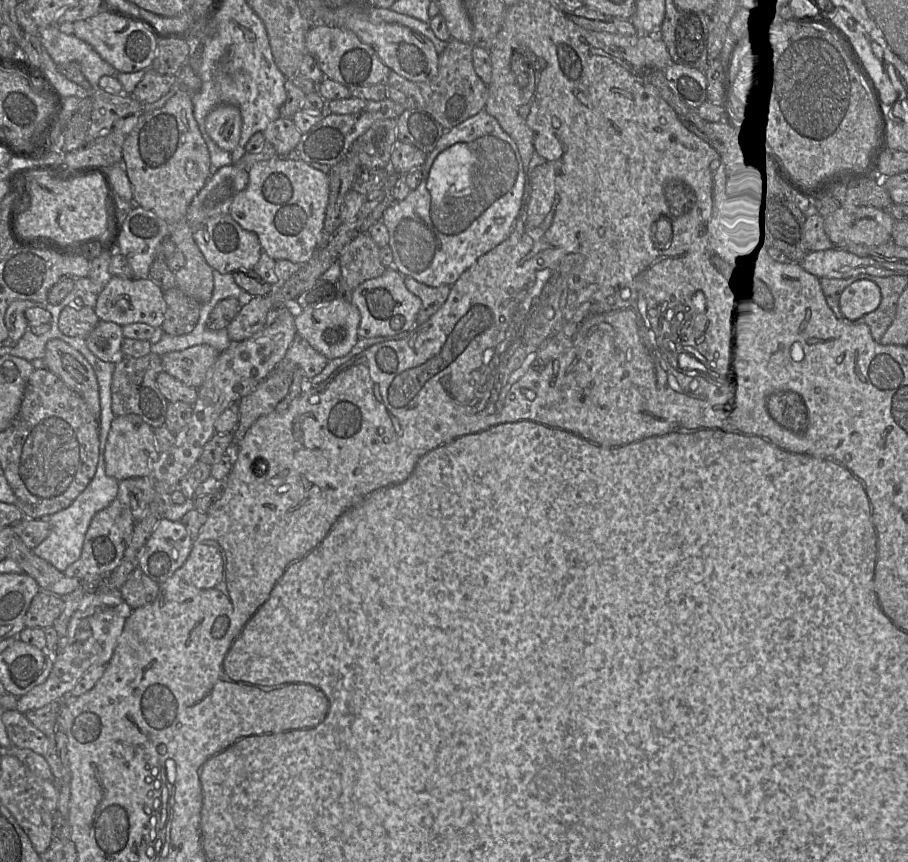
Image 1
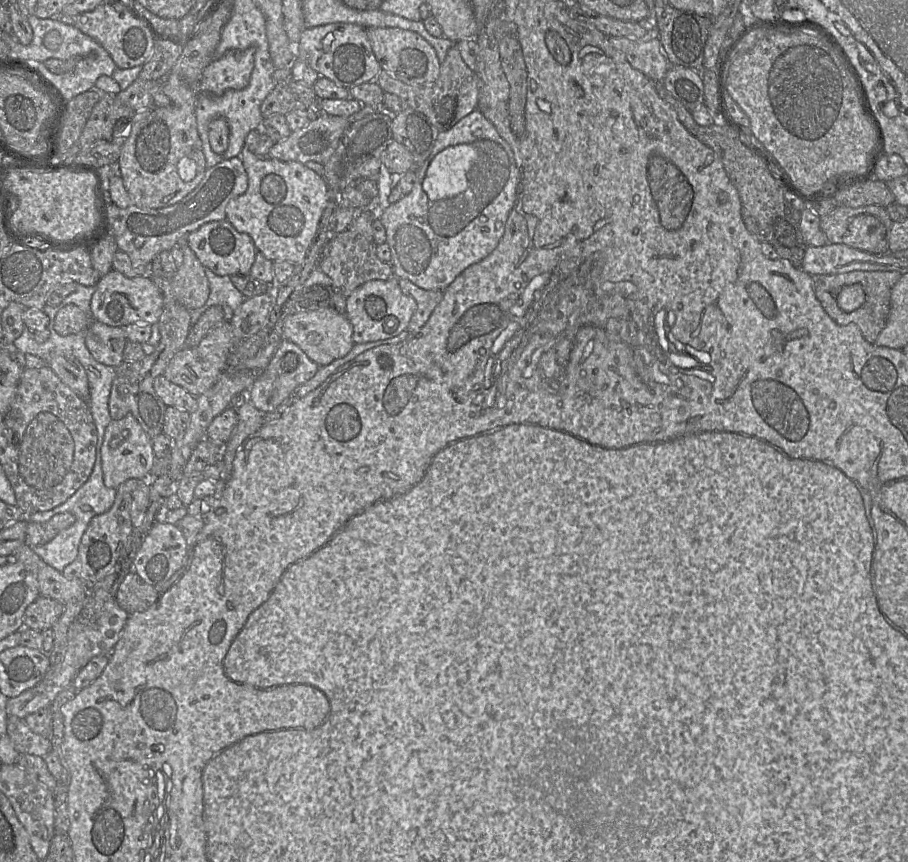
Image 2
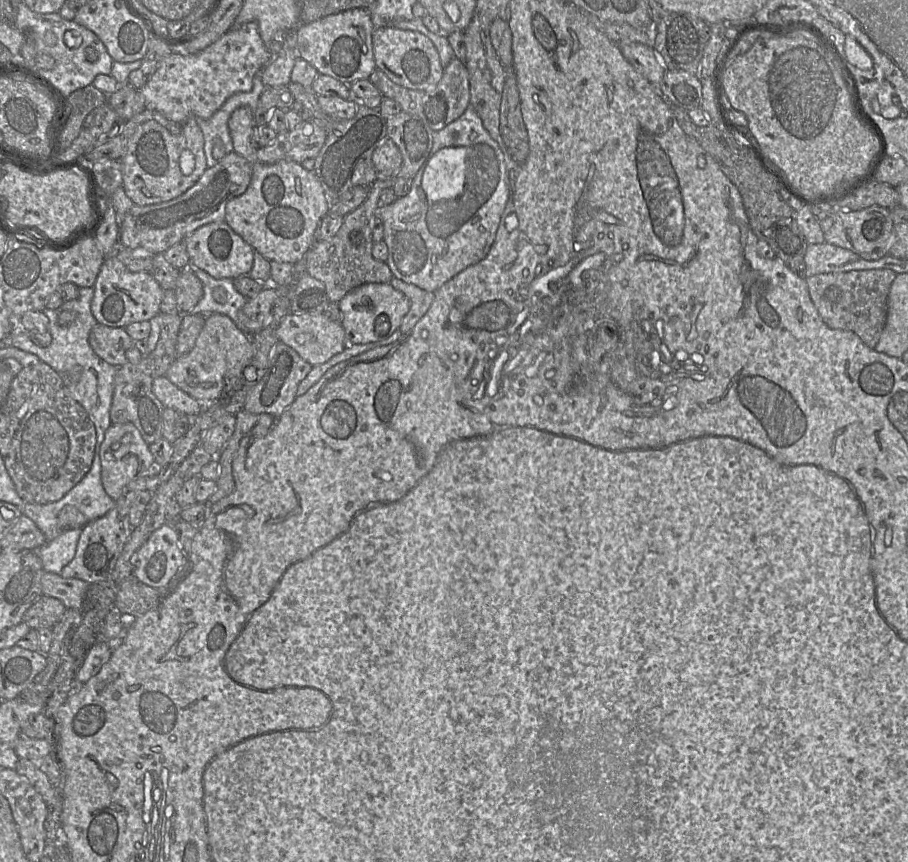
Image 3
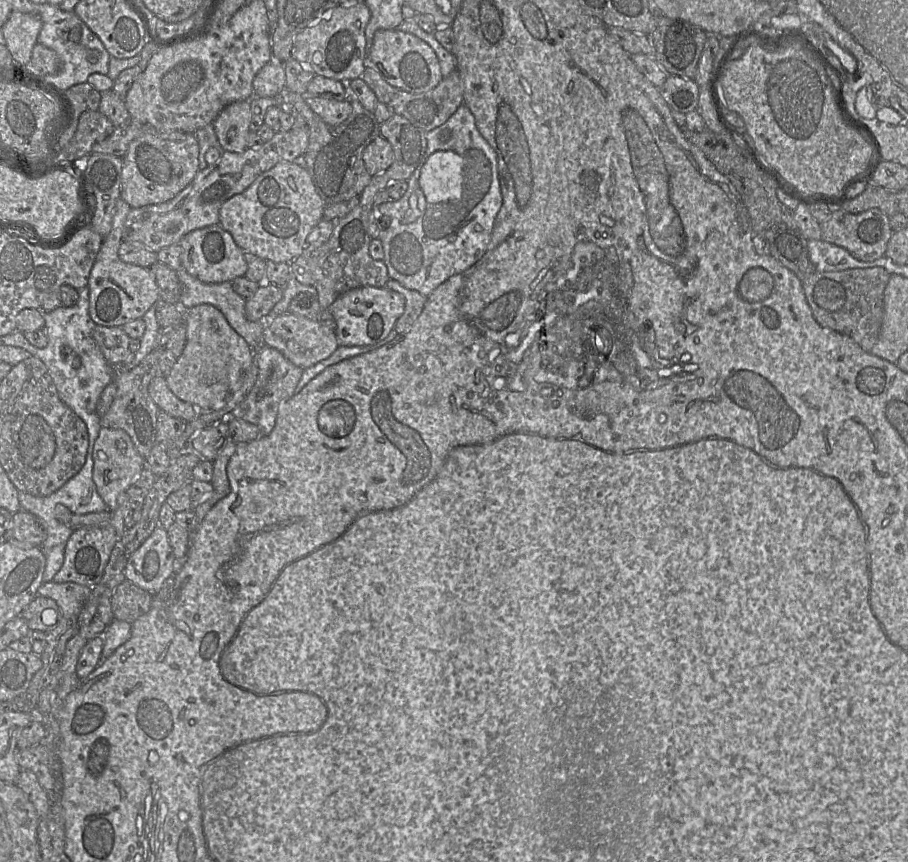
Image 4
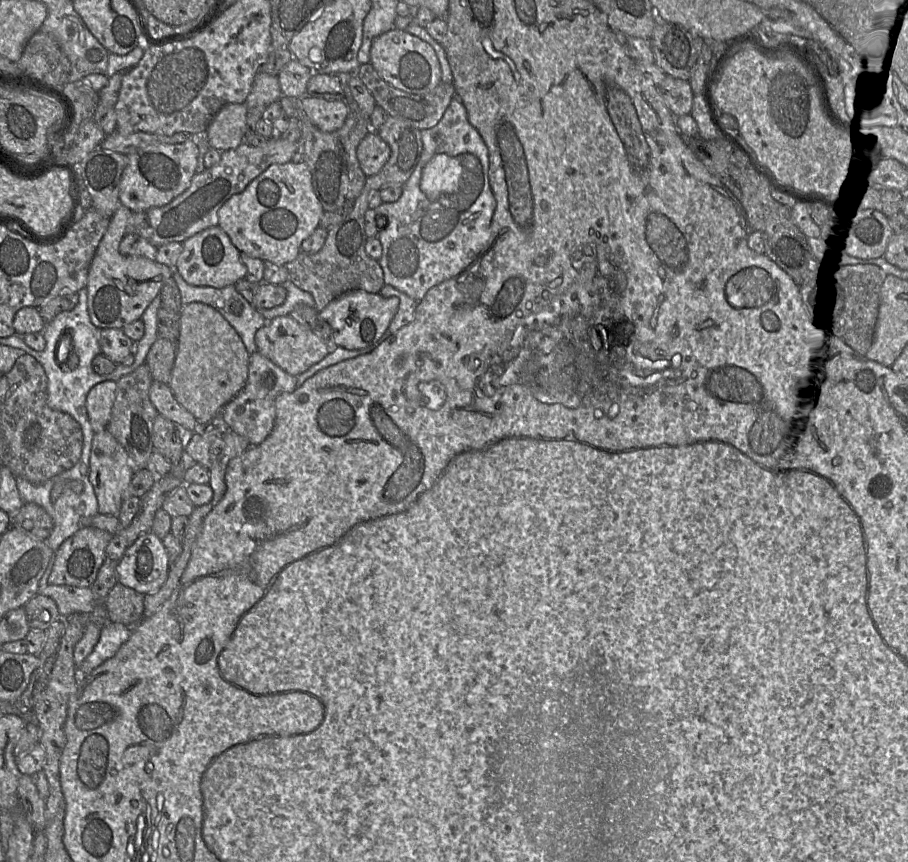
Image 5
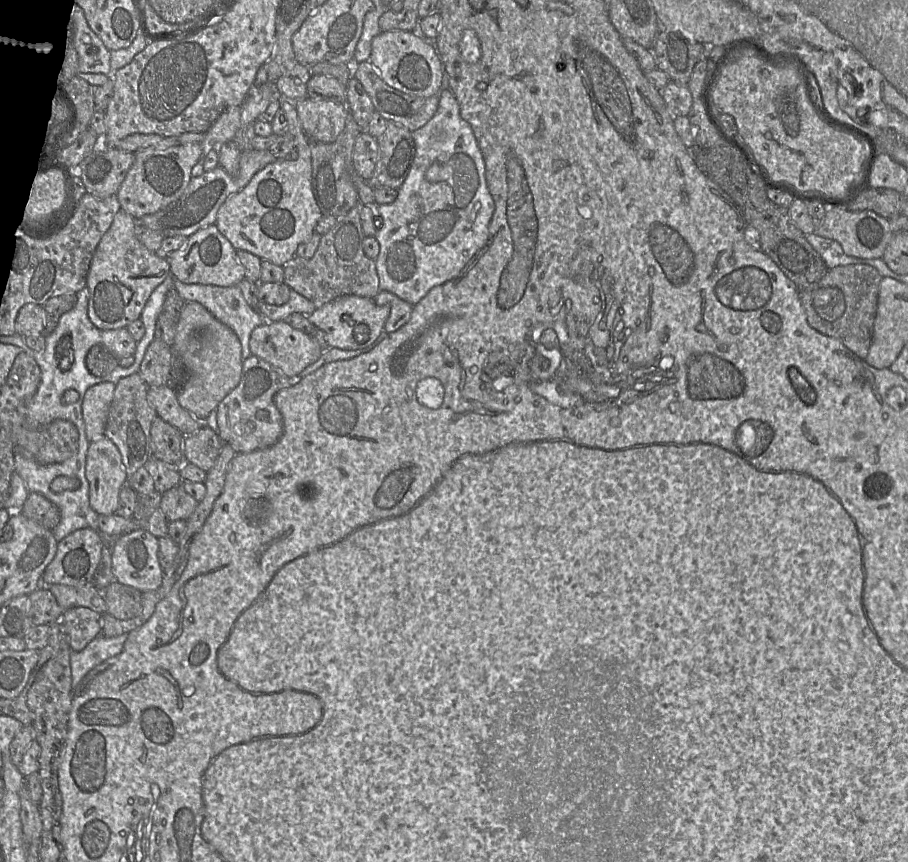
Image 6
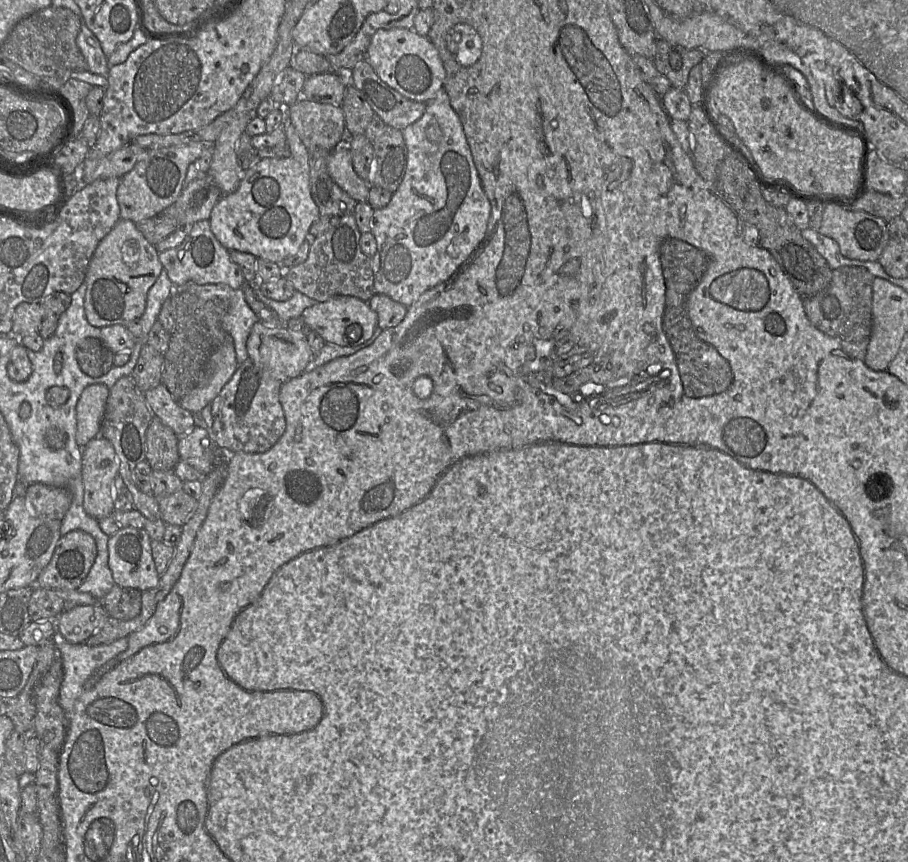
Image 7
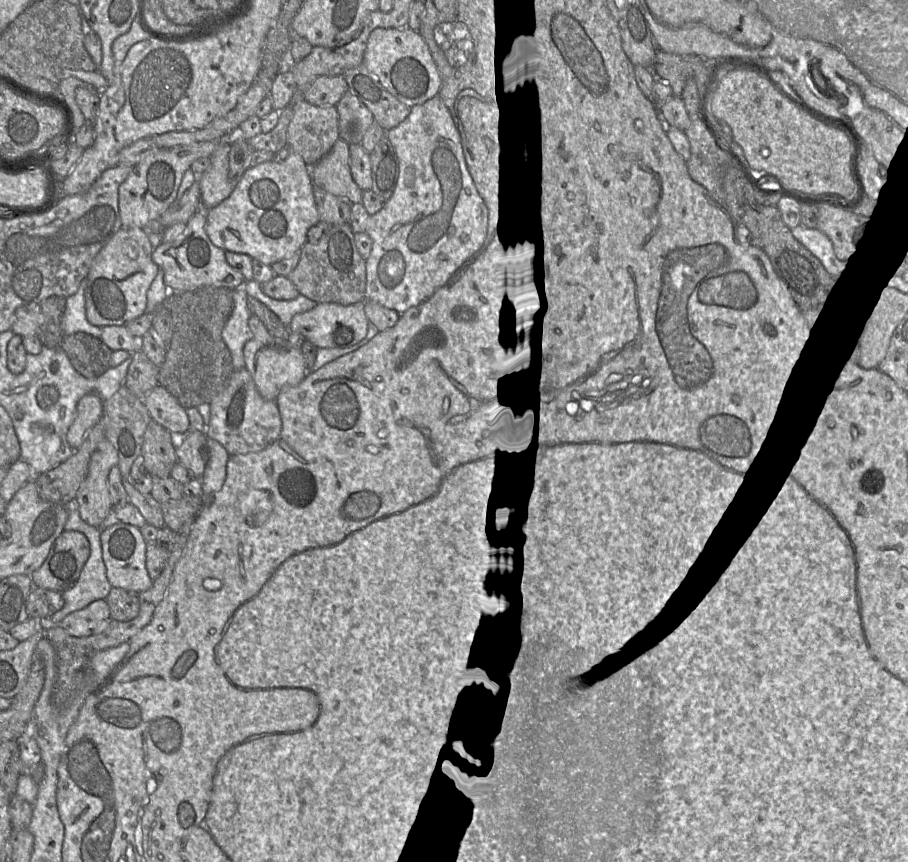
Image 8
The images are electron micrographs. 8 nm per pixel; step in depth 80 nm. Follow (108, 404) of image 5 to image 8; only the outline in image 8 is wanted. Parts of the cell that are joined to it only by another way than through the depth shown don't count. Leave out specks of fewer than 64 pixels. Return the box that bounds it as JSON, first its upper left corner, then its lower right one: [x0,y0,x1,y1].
[67,394,104,449]

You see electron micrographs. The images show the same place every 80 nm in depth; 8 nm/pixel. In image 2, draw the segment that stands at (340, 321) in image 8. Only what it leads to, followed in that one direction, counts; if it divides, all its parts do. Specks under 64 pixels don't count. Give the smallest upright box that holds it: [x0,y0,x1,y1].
[345,276,416,344]

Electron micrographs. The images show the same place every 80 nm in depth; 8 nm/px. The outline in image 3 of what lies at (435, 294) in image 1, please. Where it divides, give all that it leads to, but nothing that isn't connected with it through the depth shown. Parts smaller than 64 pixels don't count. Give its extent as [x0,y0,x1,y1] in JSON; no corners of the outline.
[389,277,434,334]

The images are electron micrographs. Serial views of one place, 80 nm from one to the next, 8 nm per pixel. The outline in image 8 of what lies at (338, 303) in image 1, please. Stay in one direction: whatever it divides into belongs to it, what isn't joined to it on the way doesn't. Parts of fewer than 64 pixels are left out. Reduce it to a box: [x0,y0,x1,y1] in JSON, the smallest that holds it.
[243,315,307,400]

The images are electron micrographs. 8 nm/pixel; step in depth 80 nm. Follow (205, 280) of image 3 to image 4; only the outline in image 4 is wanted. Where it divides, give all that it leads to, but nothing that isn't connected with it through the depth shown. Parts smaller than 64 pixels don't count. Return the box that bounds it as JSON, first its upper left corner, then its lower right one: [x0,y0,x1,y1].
[176,268,266,349]

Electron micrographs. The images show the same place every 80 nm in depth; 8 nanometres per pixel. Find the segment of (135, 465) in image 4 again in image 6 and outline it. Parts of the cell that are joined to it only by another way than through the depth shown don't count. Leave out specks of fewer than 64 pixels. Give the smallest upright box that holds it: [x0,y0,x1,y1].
[86,435,128,515]

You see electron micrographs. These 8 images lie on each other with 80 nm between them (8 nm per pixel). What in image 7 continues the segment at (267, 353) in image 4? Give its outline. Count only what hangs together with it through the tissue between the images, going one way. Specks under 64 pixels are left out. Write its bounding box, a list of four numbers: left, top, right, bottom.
[211,358,286,453]

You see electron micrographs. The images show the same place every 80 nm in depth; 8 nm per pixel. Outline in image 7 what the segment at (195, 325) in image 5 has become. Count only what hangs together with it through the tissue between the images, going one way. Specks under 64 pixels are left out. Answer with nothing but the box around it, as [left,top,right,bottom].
[177,331,238,414]

